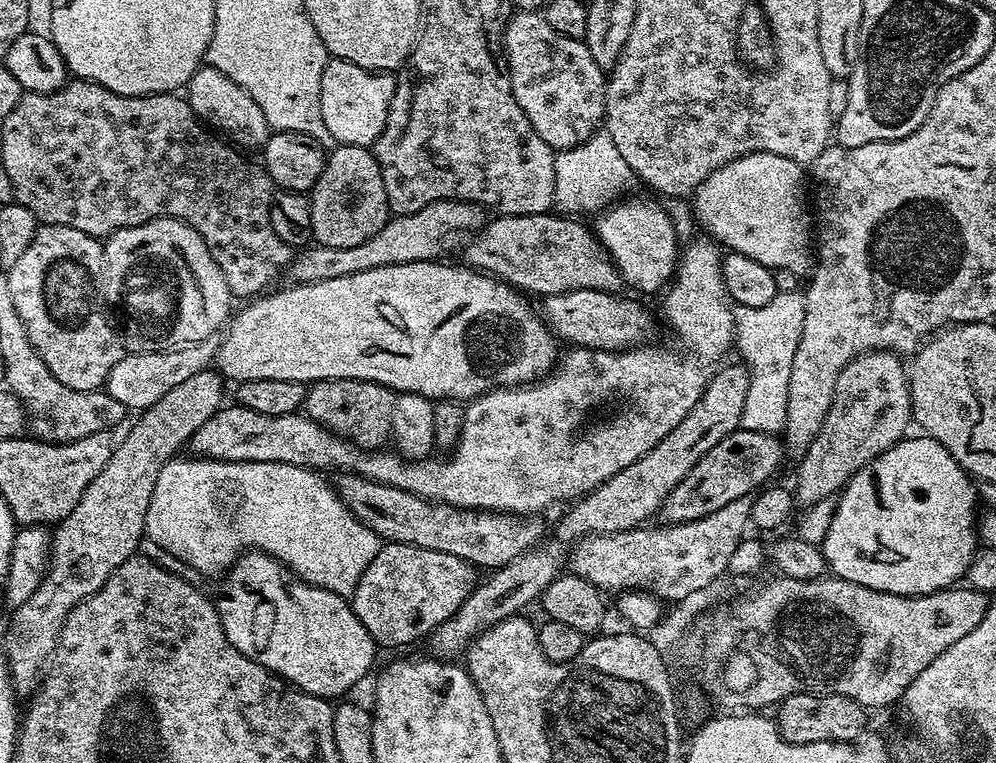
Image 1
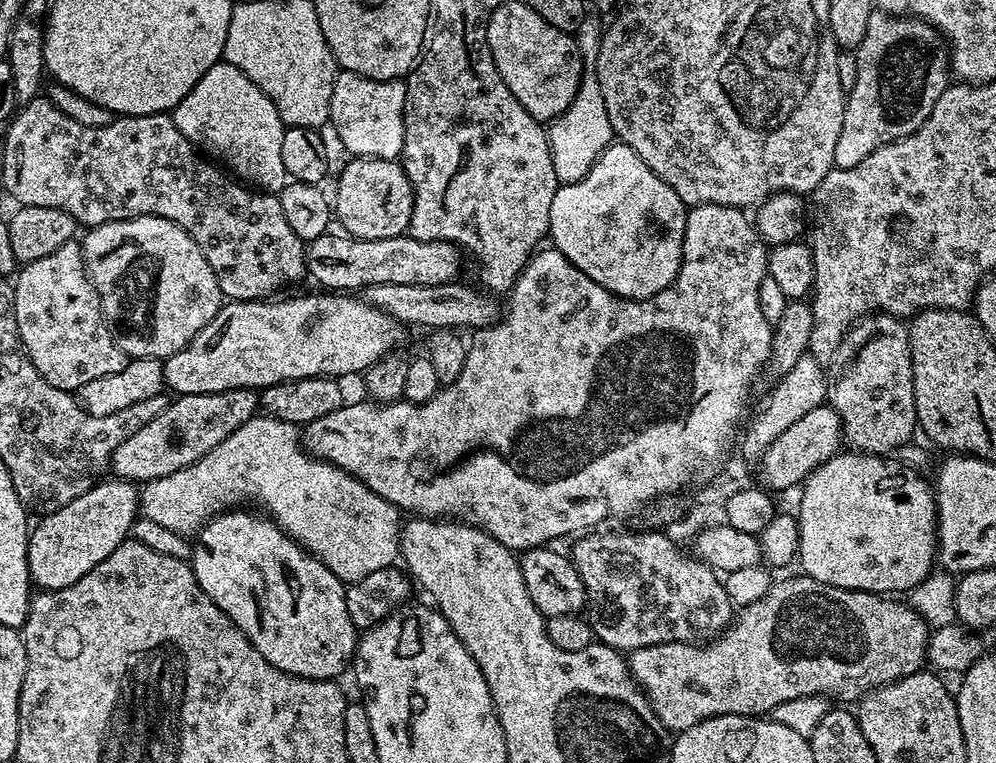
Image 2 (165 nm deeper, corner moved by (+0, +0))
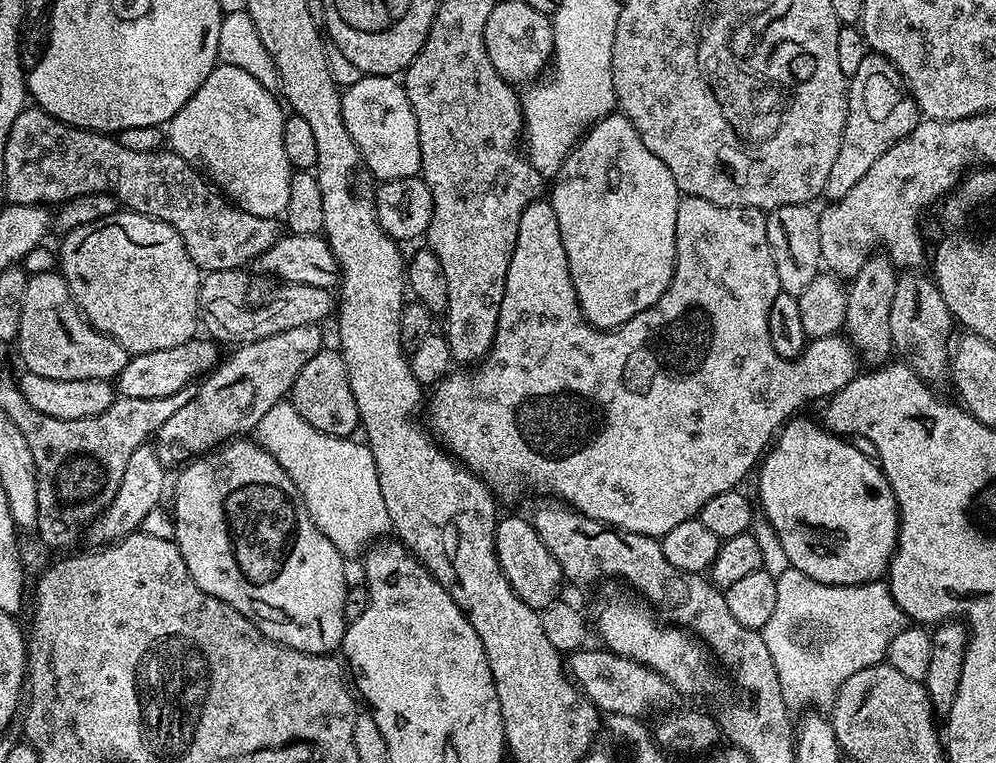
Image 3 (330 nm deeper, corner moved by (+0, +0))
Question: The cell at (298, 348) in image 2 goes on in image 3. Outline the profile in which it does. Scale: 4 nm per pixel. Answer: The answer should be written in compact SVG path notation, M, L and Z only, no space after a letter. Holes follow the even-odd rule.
M190 339L182 346L170 346L170 350L135 353L128 359L124 369L120 371L119 395L126 400L166 398L170 394L178 394L178 390L189 387L193 382L207 377L208 373L218 364L218 359L216 360L217 345L211 339L200 339Z

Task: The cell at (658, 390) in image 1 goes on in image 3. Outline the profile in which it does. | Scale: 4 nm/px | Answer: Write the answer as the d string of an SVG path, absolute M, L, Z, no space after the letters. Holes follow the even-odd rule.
M684 196L678 206L678 222L676 223L676 269L672 275L670 286L662 294L662 298L658 298L658 302L654 302L654 306L642 310L642 314L630 318L630 322L626 322L622 327L615 330L596 328L585 319L578 294L574 290L570 266L566 262L566 246L562 246L562 234L558 230L558 214L554 214L554 206L547 199L541 198L535 200L530 206L526 206L526 210L522 210L522 218L518 222L518 242L514 246L514 254L510 258L510 270L506 270L506 290L502 294L502 310L498 314L498 330L494 334L492 348L479 364L469 367L467 370L453 371L445 380L435 385L433 392L436 393L433 394L432 401L430 401L430 396L426 404L426 412L428 408L428 416L432 419L432 428L430 424L431 435L435 437L445 452L459 460L469 472L480 477L480 479L492 489L493 493L499 494L501 497L503 497L502 495L512 496L519 488L541 488L542 491L548 492L544 494L551 494L553 497L559 498L563 503L571 504L572 507L577 508L579 512L586 514L590 518L594 518L598 522L613 524L616 528L621 528L622 530L634 530L634 534L646 534L647 536L663 538L666 534L670 534L670 530L674 530L674 526L699 517L702 506L706 506L706 502L710 502L710 498L714 498L723 492L731 492L737 486L740 486L740 483L747 478L748 471L750 471L751 468L753 471L753 469L759 465L762 457L765 455L766 449L773 443L774 437L779 433L781 427L799 413L796 411L798 411L807 400L821 399L820 401L823 401L825 398L835 394L838 390L842 390L842 386L846 386L858 375L858 367L856 368L856 360L858 364L858 353L852 341L840 334L827 336L826 338L818 338L817 340L808 340L803 354L797 356L795 360L782 358L774 350L774 346L770 342L768 319L770 318L770 306L774 303L774 298L778 298L780 292L778 270L774 266L774 254L770 250L770 242L766 238L765 213L759 208L727 208L726 206L718 206L714 202L706 202L706 198Z

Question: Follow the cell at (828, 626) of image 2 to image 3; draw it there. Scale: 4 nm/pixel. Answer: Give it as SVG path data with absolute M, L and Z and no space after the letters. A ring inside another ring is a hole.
M585 646L579 652L571 653L567 657L566 668L576 687L601 713L644 718L647 712L652 712L655 708L669 707L667 704L672 700L674 689L662 674L639 664L637 660L609 652L600 646L592 647Z

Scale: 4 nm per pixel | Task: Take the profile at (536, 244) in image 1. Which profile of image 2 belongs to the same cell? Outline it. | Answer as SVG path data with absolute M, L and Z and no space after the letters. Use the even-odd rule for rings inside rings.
M347 234L332 235L307 241L304 249L307 275L313 276L324 290L363 290L379 284L438 286L459 277L456 275L460 272L462 252L449 240L419 240L407 234L377 240L355 240Z

